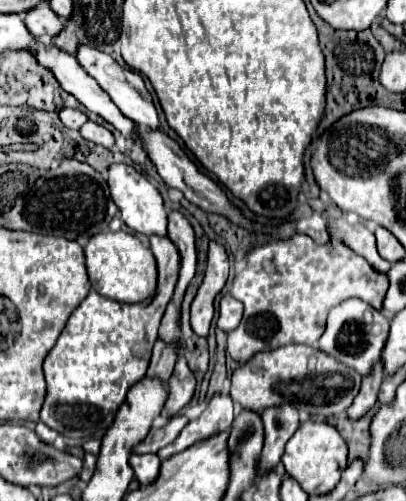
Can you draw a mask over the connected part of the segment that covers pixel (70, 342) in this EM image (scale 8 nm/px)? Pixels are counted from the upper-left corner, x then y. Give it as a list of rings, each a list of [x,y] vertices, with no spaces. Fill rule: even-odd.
[[[152,236],[150,248],[158,262],[156,294],[138,304],[122,304],[90,290],[86,300],[68,318],[64,332],[44,360],[48,394],[40,420],[66,438],[100,438],[114,422],[116,410],[124,402],[128,388],[144,378],[148,370],[160,320],[172,300],[176,274],[180,274],[180,252],[168,236]]]

